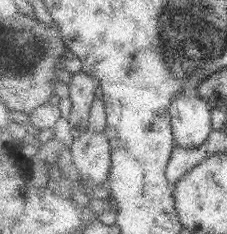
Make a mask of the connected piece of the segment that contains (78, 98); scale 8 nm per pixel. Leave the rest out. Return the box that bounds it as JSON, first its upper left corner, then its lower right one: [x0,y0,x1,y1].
[69,71,100,140]

